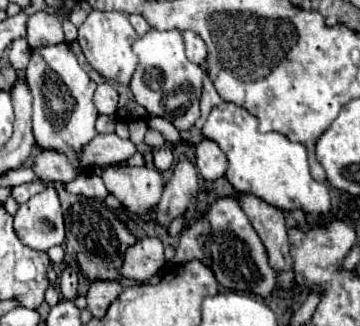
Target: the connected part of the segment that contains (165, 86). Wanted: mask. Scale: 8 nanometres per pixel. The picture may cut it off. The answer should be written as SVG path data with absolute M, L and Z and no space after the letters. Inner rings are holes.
M149 29L143 37L139 37L133 43L133 51L139 57L137 71L133 73L131 83L129 83L135 101L139 105L143 105L151 115L169 119L181 131L187 131L189 127L193 127L195 121L199 119L199 97L201 97L203 69L185 57L185 45L183 45L181 31L177 31L177 29L171 29L171 31ZM185 85L189 87L189 103L163 103L167 97L177 95Z

